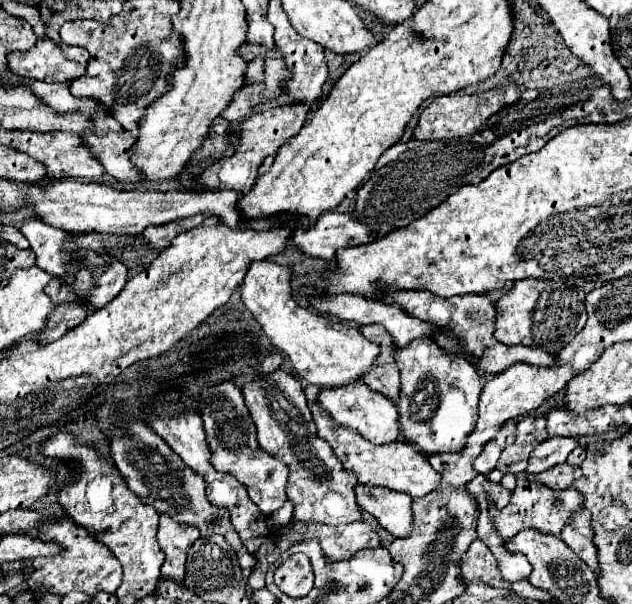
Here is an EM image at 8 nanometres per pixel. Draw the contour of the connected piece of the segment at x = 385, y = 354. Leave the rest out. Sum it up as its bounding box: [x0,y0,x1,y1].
[361,326,401,402]

